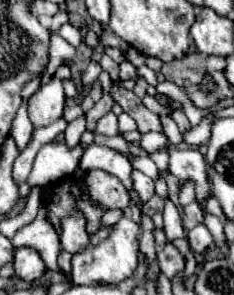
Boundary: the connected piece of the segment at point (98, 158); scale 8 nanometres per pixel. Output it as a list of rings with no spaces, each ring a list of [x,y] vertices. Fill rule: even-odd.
[[[90,144],[90,146],[86,146],[86,150],[84,150],[84,156],[82,156],[82,160],[80,160],[80,168],[82,168],[82,170],[100,168],[100,170],[106,170],[106,172],[114,174],[114,176],[120,178],[122,184],[128,188],[130,198],[136,200],[138,204],[142,204],[140,198],[138,198],[138,194],[132,190],[132,180],[130,180],[132,164],[130,164],[128,158],[122,156],[120,152],[116,152],[116,150],[112,150],[112,148],[104,148],[104,146]]]

